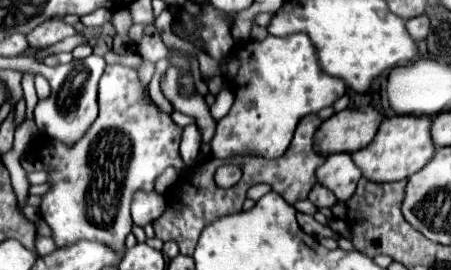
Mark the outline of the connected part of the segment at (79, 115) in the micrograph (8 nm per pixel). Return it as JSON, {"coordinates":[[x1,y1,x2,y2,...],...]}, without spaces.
{"coordinates":[[20,56,20,66,24,70,32,70,36,74,42,74,50,86,52,86,52,94,46,100,40,100,36,104,34,110,34,118,36,118,36,126,40,132,48,134,50,138,56,138,68,146,76,144,92,126,92,122,96,120,96,112,98,112,98,100,96,100,96,84,104,72,104,58,102,56,88,56,84,60,72,60,64,66,56,66,56,68,48,68,44,64,38,64,34,58,26,58]]}

